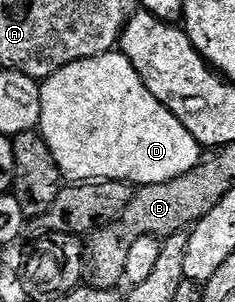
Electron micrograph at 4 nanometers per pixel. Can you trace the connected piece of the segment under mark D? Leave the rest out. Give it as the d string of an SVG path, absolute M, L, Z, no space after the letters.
M121 50L105 52L92 58L84 58L56 70L48 79L41 81L42 89L40 90L40 122L37 131L48 142L48 150L52 150L52 158L56 158L56 166L60 166L63 177L70 182L89 182L92 180L125 180L127 184L141 186L144 184L167 184L172 178L180 178L180 174L188 174L198 165L202 159L203 149L188 134L186 127L175 118L170 111L152 94L143 83L143 80L133 68L132 63L123 54Z

